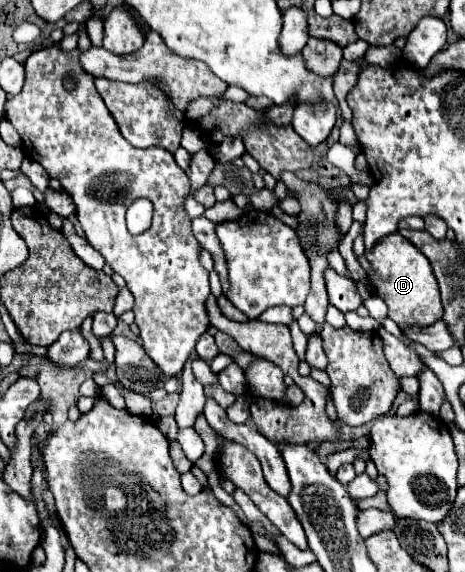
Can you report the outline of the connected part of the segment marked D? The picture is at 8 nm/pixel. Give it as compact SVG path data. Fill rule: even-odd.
M398 232L386 236L366 252L376 276L372 280L372 292L378 294L388 304L388 318L392 318L400 328L404 326L430 326L442 318L440 292L436 286L436 278L432 274L430 262Z

